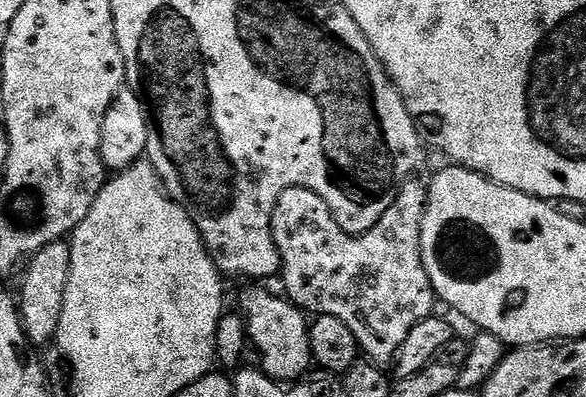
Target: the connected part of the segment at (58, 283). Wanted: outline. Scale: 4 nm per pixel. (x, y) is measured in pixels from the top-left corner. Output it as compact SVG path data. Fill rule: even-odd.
M65 240L45 245L39 253L29 258L22 277L22 290L16 293L18 314L22 316L22 330L31 346L46 345L58 336L60 311L64 307L64 291L68 287L70 246Z

